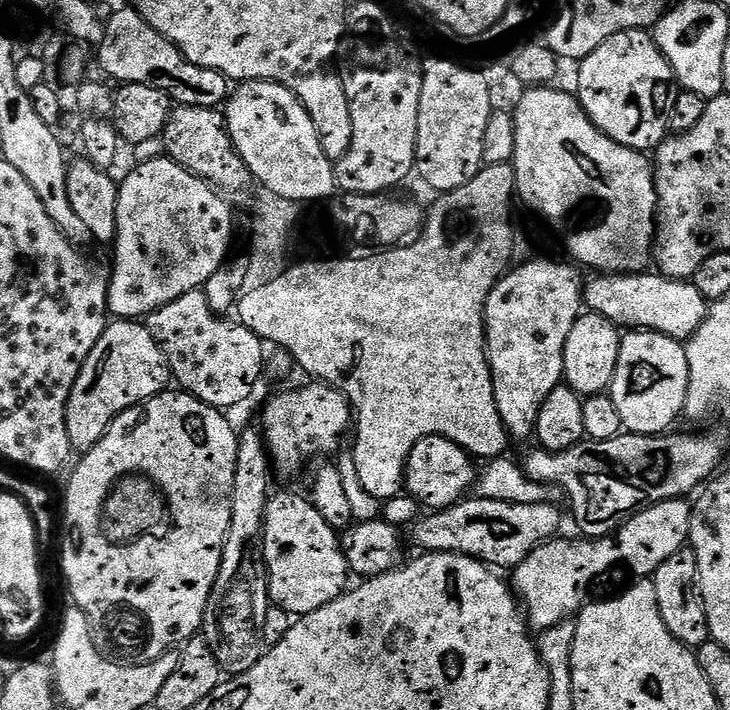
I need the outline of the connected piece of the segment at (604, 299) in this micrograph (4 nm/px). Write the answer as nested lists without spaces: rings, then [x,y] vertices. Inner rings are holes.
[[[652,270],[596,274],[593,277],[582,288],[582,300],[587,311],[597,312],[621,330],[657,332],[687,342],[698,326],[702,326],[708,313],[710,301],[698,294],[688,280],[672,280]]]

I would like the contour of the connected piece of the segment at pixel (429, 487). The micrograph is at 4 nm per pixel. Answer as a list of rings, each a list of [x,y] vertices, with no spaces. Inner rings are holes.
[[[427,436],[413,446],[404,466],[404,488],[407,495],[428,510],[448,508],[469,495],[478,479],[478,464],[462,446],[441,436]]]

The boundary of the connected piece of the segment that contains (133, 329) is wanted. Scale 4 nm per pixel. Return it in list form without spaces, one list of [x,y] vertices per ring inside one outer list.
[[[117,319],[109,323],[94,350],[90,350],[74,382],[74,390],[70,390],[66,406],[66,438],[70,438],[72,450],[80,453],[90,451],[118,414],[136,404],[145,404],[165,391],[169,384],[168,360],[154,342],[150,330],[136,320]]]

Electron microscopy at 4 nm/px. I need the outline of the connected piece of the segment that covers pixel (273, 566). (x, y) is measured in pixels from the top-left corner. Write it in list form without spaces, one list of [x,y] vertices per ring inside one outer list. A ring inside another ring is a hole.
[[[276,491],[269,495],[264,510],[262,555],[264,567],[268,569],[269,601],[275,607],[289,612],[293,618],[314,614],[314,610],[322,610],[322,606],[343,596],[349,587],[350,573],[344,557],[341,537],[337,529],[328,525],[326,518],[322,518],[322,514],[318,514],[318,510],[307,495],[299,496],[296,492]]]

